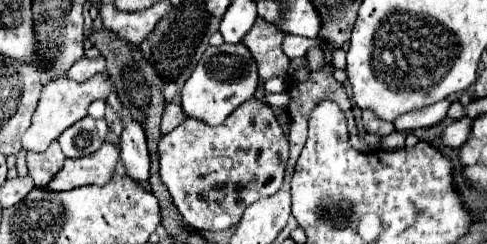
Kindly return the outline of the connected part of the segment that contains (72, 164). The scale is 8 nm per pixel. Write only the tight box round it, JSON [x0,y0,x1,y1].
[44,143,120,191]

